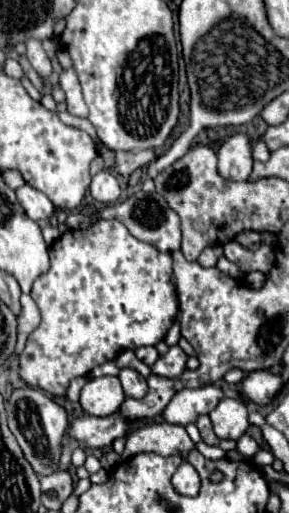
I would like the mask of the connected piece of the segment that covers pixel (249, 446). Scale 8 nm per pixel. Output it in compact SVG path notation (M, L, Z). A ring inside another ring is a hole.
M243 435L241 439L237 439L237 447L235 447L235 451L237 453L241 453L245 459L251 459L253 455L255 455L255 451L257 451L259 447L257 447L257 443L249 437L249 435Z

